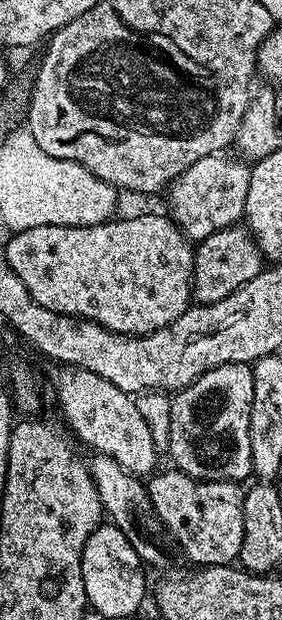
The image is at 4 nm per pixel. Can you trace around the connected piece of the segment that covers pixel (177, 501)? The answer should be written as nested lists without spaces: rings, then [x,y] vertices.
[[[168,467],[165,473],[157,472],[146,481],[146,501],[152,504],[158,520],[164,529],[180,544],[180,549],[196,567],[205,565],[230,565],[239,558],[242,551],[242,503],[244,489],[234,481],[195,481],[175,467]]]

